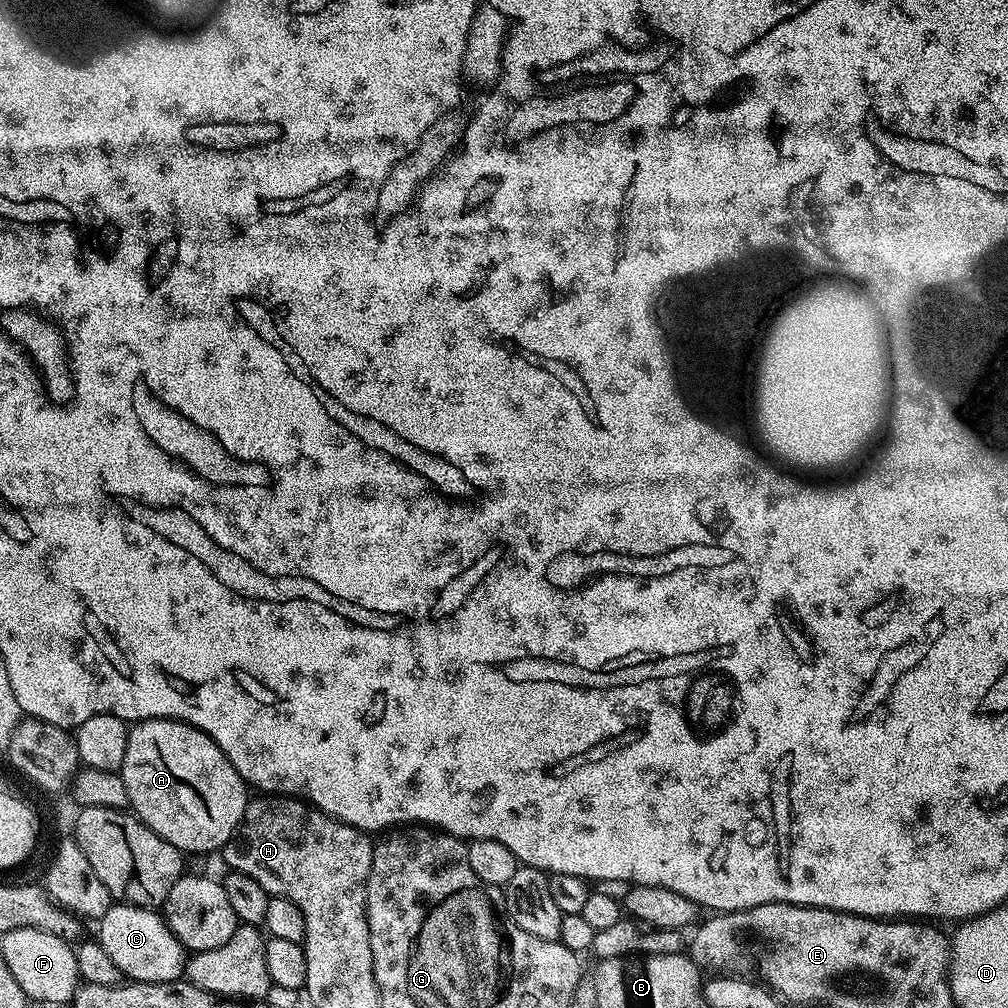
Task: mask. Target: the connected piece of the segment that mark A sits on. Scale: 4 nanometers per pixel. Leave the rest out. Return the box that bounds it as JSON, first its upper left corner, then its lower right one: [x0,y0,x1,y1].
[119,720,250,854]

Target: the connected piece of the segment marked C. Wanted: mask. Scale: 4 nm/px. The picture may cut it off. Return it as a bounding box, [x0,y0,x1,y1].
[98,902,186,984]

